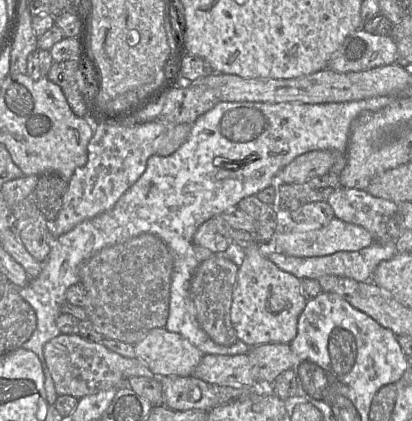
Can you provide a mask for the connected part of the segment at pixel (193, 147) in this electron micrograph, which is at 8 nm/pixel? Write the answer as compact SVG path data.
M385 95L356 101L316 104L303 102L220 101L194 121L188 139L174 153L169 156L151 155L147 160L144 173L110 210L82 221L72 230L60 236L48 233L50 253L46 261L42 263L40 274L30 279L26 286L19 289L20 296L33 308L37 318L35 331L22 344L21 348L34 352L41 362L48 403L55 404L59 395L55 390L52 376L48 370L43 348L48 341L61 334L56 325L56 319L61 314L62 305L64 302L67 302L65 297L67 289L80 282L78 275L80 265L99 250L144 233L160 237L168 245L174 257L170 285L169 314L165 328L189 340L204 355L247 354L250 347L240 340L237 340L231 346L216 344L199 326L196 320L196 309L190 295L190 282L198 265L215 255L210 250L198 247L193 243L196 230L210 218L233 208L238 208L237 205L243 198L256 195L261 190L276 184L278 172L297 156L316 150L329 150L337 154L345 154L349 135L355 121L364 114L381 110L396 98L396 95Z

